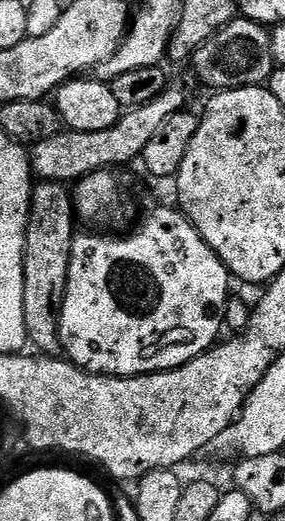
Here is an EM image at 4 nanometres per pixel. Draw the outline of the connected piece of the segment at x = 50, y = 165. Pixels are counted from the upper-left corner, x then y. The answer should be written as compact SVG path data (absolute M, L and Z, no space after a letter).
M167 87L156 99L152 99L152 103L144 103L144 107L123 112L122 118L104 131L78 133L74 129L66 129L52 135L52 139L44 139L29 150L33 176L42 181L77 183L101 169L117 170L122 167L118 165L126 165L129 161L137 162L144 147L148 147L152 135L156 135L157 129L166 122L168 115L176 115L186 108L185 95L174 87Z

